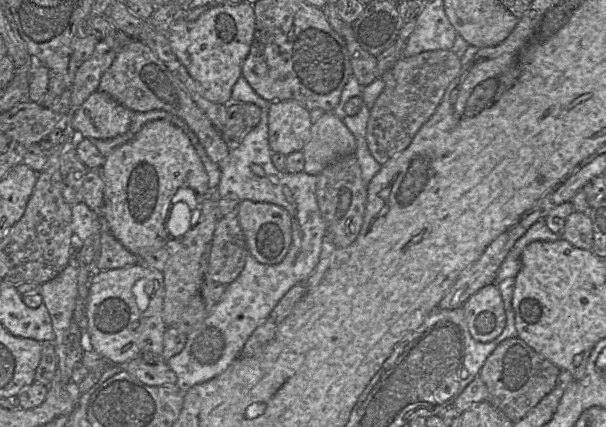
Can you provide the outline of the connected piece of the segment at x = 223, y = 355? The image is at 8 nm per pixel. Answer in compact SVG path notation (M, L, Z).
M242 76L232 88L231 101L257 105L261 109L261 119L238 143L231 145L227 158L221 163L218 184L220 198L238 202L267 202L281 206L291 218L292 241L284 259L276 265L261 264L249 255L239 276L226 285L220 301L210 309L201 325L187 335L182 351L166 361L176 374L176 385L183 393L224 372L240 355L248 338L268 318L279 300L293 286L304 285L319 262L322 241L327 234L326 222L316 198L318 177L304 171L294 174L280 172L272 163L273 152L268 142L268 111L271 102L256 94Z

